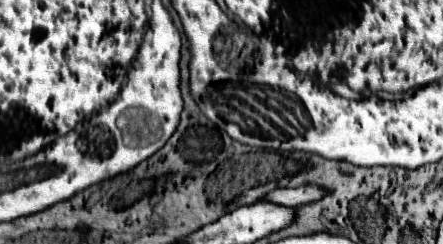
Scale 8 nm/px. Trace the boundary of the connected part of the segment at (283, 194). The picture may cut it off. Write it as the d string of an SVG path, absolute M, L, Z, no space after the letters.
M302 185L296 189L274 189L264 197L264 201L284 205L284 207L300 207L300 205L306 205L310 201L322 199L322 195L324 195L324 191L320 187Z

